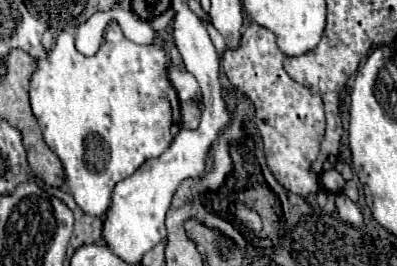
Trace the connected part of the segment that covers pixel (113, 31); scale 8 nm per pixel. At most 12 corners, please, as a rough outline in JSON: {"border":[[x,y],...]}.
{"border":[[61,30],[29,102],[85,214],[161,156],[179,98],[165,40]]}

